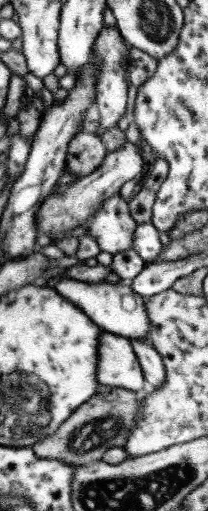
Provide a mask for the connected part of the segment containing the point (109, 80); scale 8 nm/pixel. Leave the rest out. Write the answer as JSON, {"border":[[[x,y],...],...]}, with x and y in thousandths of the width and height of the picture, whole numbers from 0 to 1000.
{"border":[[[500,51],[486,61],[476,61],[447,90],[438,90],[428,119],[471,119],[471,127],[481,127],[466,162],[457,162],[452,190],[452,200],[476,219],[476,243],[452,262],[476,268],[495,260],[510,260],[510,254],[543,252],[548,247],[563,247],[563,237],[596,225],[601,209],[611,209],[611,160],[601,157],[611,141],[596,141],[582,133],[582,121],[591,114],[615,114],[620,92],[596,88],[587,78],[563,57]]]}

